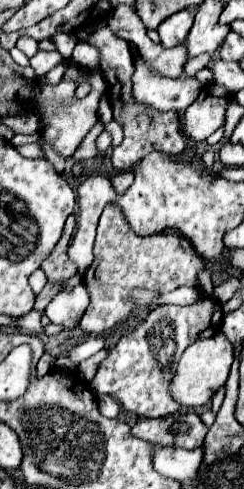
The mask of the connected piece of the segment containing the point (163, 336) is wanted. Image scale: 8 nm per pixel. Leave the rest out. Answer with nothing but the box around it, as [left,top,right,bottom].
[90,297,222,417]

